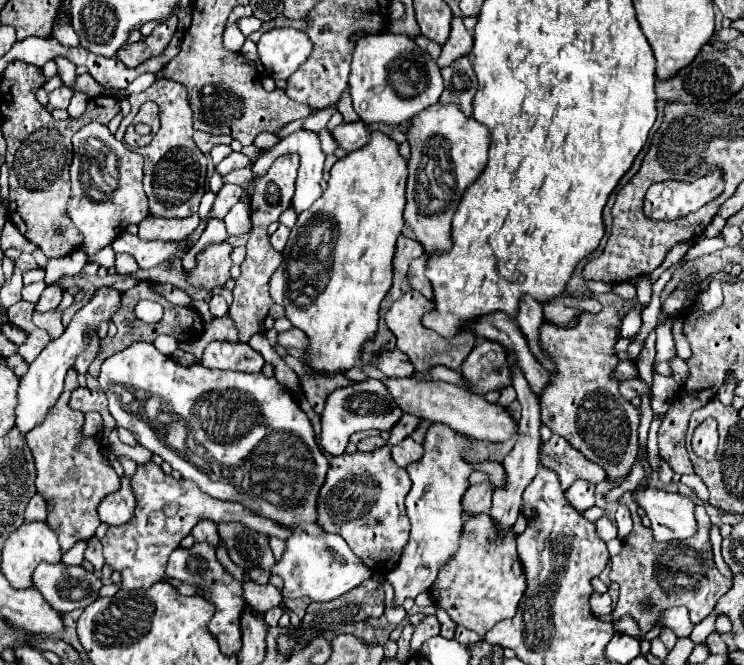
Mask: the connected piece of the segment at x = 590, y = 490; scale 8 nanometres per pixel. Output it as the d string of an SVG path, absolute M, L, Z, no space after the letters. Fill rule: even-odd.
M582 479L574 481L564 495L566 495L568 503L570 503L578 513L582 513L582 511L586 511L586 509L590 509L590 507L594 505L594 485L592 485L592 483L586 483L586 481L582 481Z

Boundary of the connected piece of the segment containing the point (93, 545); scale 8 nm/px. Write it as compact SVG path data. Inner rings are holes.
M92 537L92 539L88 540L85 559L94 565L96 571L102 569L104 557L102 557L102 545L100 545L100 539L98 537Z

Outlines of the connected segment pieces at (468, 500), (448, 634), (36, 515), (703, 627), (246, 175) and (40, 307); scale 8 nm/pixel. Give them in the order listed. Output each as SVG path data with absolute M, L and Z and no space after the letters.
M478 483L470 485L468 491L462 497L462 507L468 511L468 515L478 515L478 513L488 513L490 501L492 501L494 489L488 483Z
M438 609L438 621L440 621L440 625L442 625L442 631L440 631L440 635L442 637L446 637L446 639L452 639L454 635L456 635L456 623L448 617L448 615L444 615L444 611L442 609Z
M34 495L32 499L30 499L30 503L26 505L26 511L24 511L24 523L30 523L30 521L44 521L46 519L46 503L44 503L44 499L42 499L42 495Z
M712 613L712 615L708 615L702 623L694 625L694 631L690 633L690 639L692 639L694 643L698 643L698 645L706 645L708 635L714 631L714 623L716 623L716 619L714 619L714 613Z
M248 165L248 167L244 167L244 169L230 171L222 181L224 181L224 183L234 183L234 185L244 187L244 185L252 179L252 166L253 165Z
M50 285L50 287L44 289L44 293L42 293L42 297L40 297L38 305L36 305L36 311L44 313L44 311L52 311L52 309L56 309L56 307L60 305L60 299L62 299L62 291L60 291L60 287L58 287L58 285Z

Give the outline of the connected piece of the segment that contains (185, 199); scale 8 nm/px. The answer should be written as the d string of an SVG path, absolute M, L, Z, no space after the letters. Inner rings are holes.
M160 79L152 83L146 91L130 95L128 97L132 111L128 117L122 119L120 127L116 131L116 139L124 142L126 127L136 117L138 109L146 101L154 101L160 107L160 129L154 135L154 139L146 147L138 147L138 151L144 157L144 191L150 203L150 213L156 217L190 217L198 211L200 199L204 195L204 183L206 183L206 157L198 151L198 147L192 141L192 109L188 105L188 93L186 87Z

